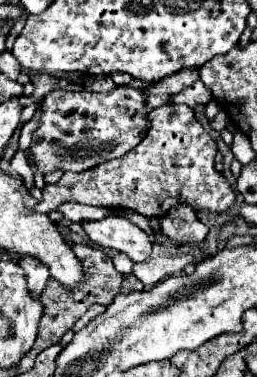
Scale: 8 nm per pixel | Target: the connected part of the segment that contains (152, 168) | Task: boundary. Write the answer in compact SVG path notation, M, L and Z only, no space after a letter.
M185 104L161 106L149 116L149 122L149 136L145 136L145 140L123 158L99 164L89 172L65 172L59 182L47 184L43 188L43 202L37 204L37 210L49 214L63 202L79 202L105 208L129 208L147 218L161 218L181 204L213 212L223 212L233 206L233 188L213 168L217 144L197 122L195 112Z

